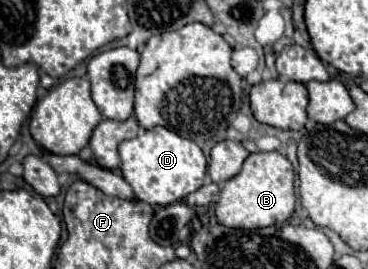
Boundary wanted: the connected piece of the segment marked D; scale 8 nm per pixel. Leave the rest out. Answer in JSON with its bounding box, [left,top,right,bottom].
[119,127,207,207]

